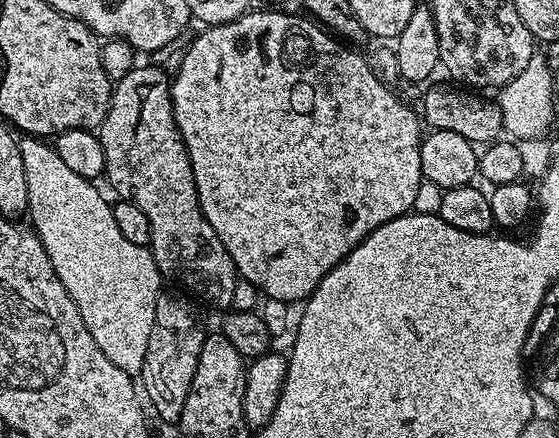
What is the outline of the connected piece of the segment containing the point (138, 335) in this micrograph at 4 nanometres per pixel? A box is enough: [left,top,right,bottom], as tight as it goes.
[19,138,161,374]

